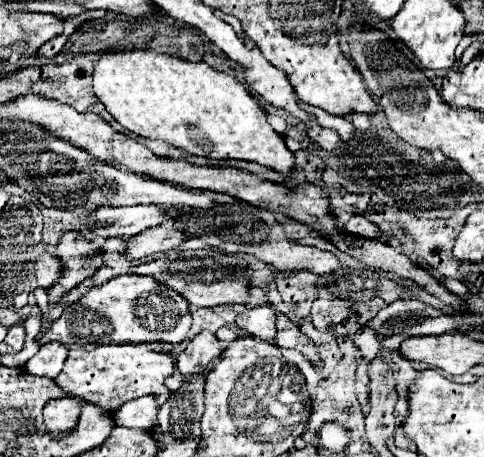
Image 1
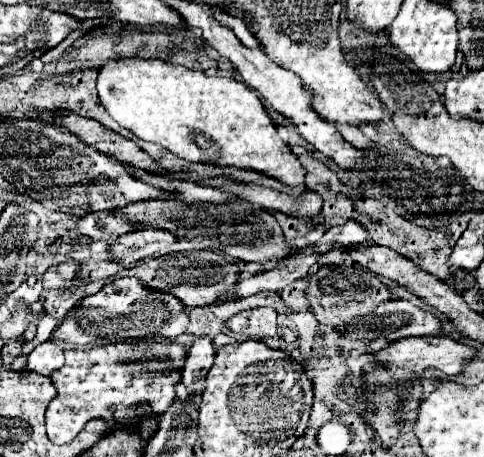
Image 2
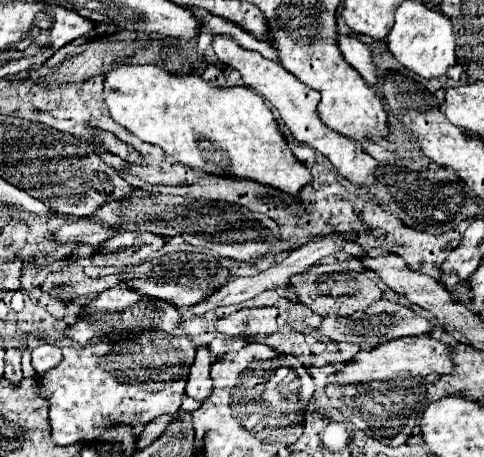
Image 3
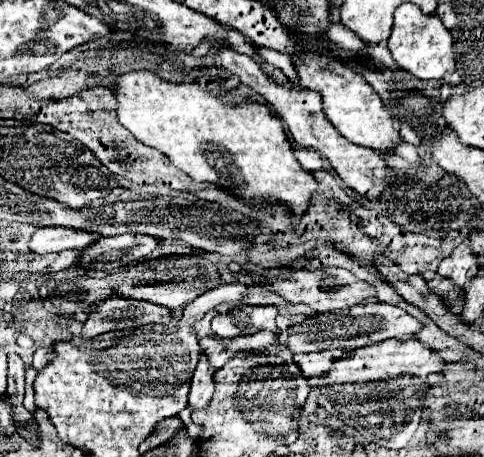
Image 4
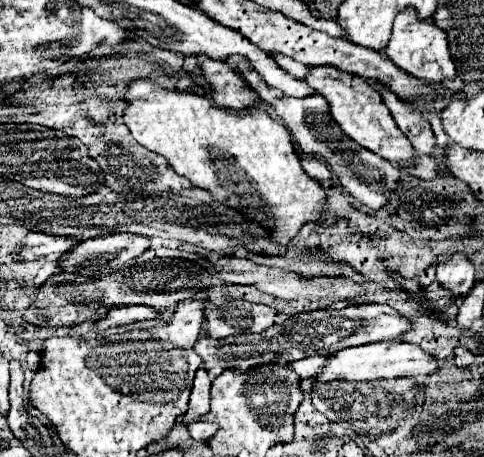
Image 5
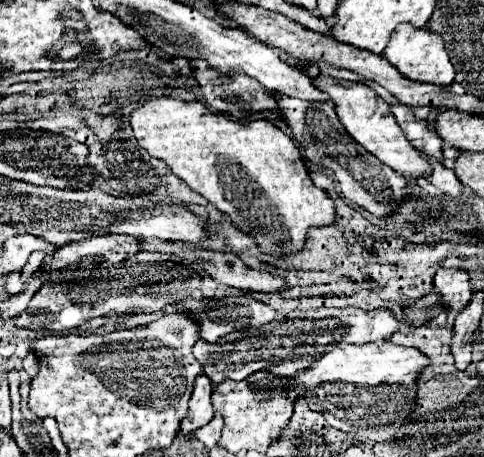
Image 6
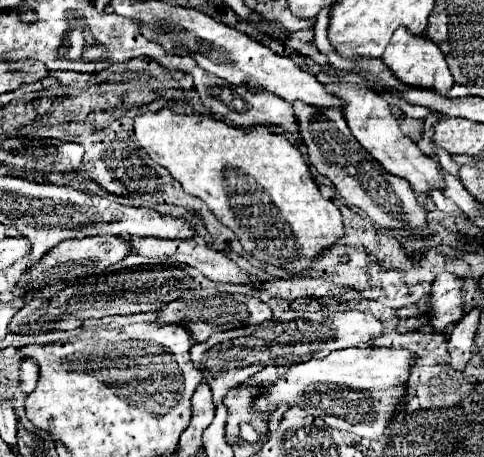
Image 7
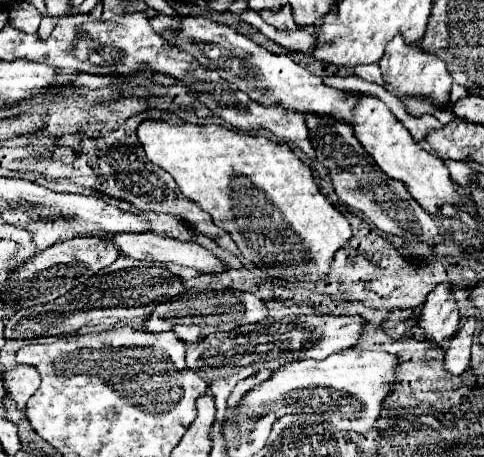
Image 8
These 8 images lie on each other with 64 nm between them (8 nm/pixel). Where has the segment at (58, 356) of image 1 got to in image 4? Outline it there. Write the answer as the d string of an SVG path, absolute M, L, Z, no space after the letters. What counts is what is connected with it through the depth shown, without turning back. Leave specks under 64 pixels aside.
M38 348L34 352L34 360L32 360L34 370L44 368L44 364L48 364L48 360L52 360L52 348Z

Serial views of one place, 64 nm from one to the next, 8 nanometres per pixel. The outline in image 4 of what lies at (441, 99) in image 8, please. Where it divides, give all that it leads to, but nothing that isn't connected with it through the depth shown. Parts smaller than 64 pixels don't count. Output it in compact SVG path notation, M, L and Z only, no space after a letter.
M402 4L394 12L394 28L388 40L388 50L396 64L422 80L440 80L446 72L454 72L452 36L438 16L424 16L414 4Z

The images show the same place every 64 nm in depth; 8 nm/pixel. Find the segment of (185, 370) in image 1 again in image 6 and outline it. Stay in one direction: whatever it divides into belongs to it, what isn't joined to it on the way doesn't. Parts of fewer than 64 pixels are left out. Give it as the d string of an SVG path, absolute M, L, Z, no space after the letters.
M202 374L196 378L196 386L190 398L190 412L182 424L184 436L194 436L198 428L202 428L214 418L214 406L210 402L210 396L212 396L212 382L208 376Z

